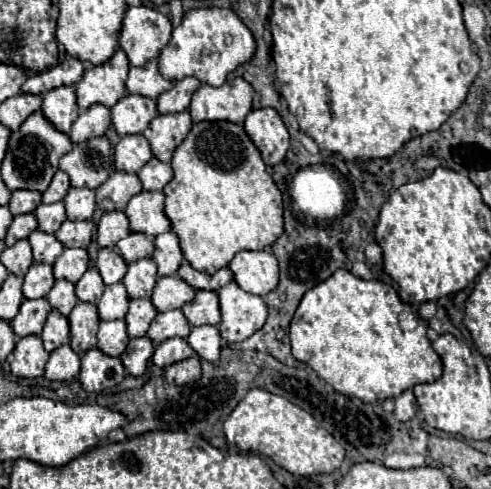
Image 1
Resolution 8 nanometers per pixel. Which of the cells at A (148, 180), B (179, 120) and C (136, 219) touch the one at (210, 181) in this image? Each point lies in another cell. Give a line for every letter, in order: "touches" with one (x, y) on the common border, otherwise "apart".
A: touches (171, 178)
B: touches (181, 143)
C: touches (165, 212)

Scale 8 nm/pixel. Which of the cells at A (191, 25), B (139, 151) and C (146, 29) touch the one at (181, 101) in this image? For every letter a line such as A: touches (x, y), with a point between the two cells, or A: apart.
A: touches (189, 76)
B: apart
C: apart

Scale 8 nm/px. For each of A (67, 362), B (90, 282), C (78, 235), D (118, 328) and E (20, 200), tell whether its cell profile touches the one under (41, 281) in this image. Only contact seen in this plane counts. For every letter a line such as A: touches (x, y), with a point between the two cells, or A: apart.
A: apart
B: apart
C: apart
D: apart
E: apart

